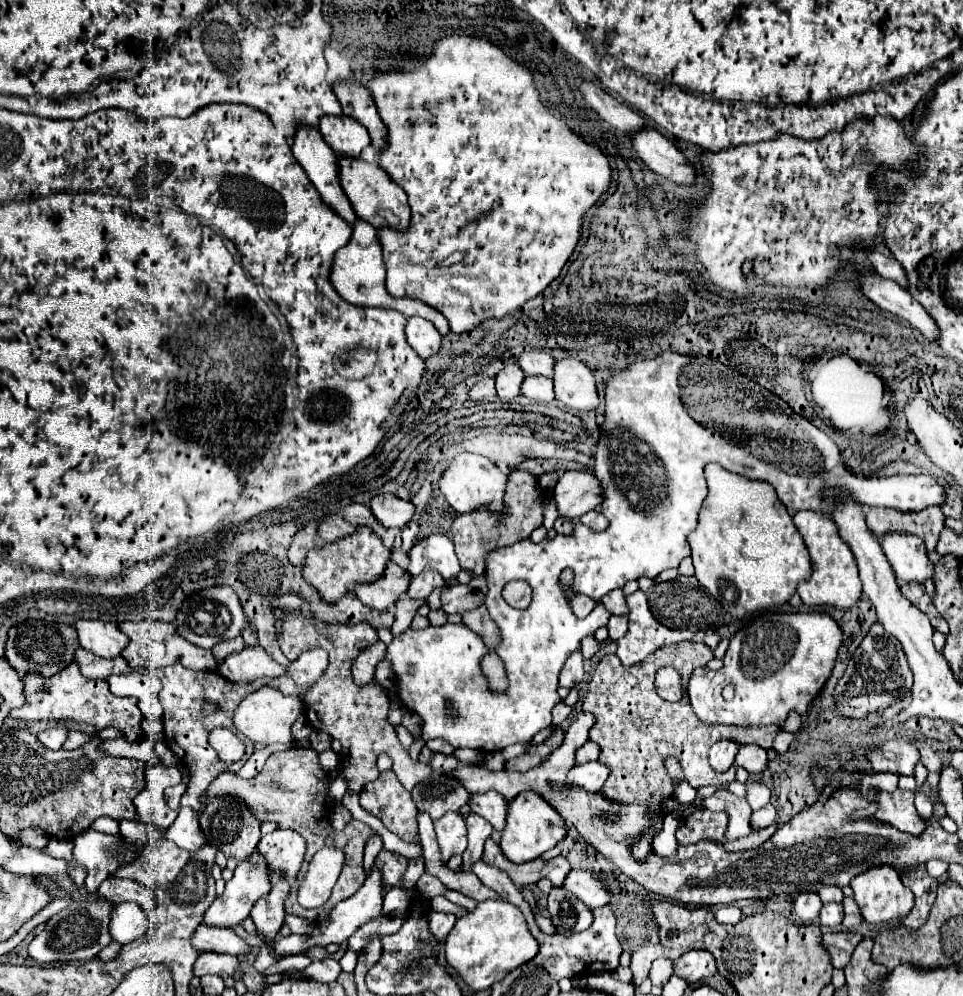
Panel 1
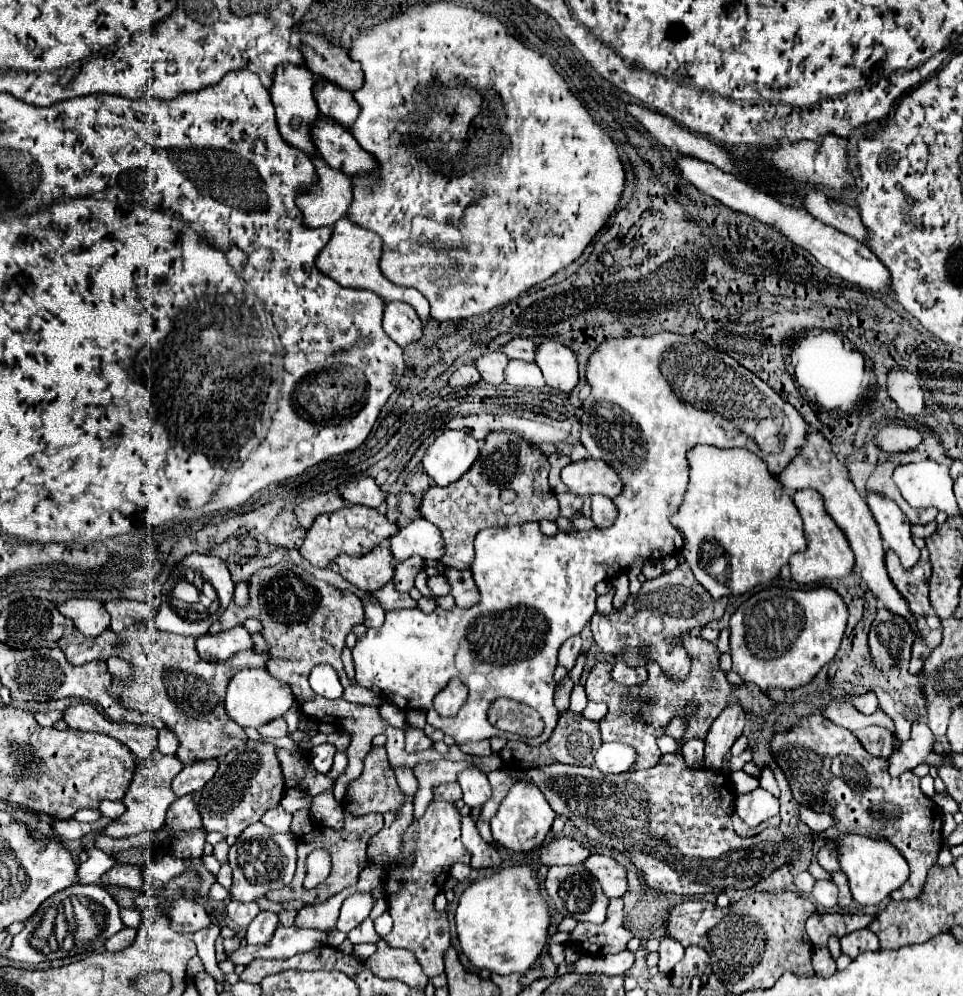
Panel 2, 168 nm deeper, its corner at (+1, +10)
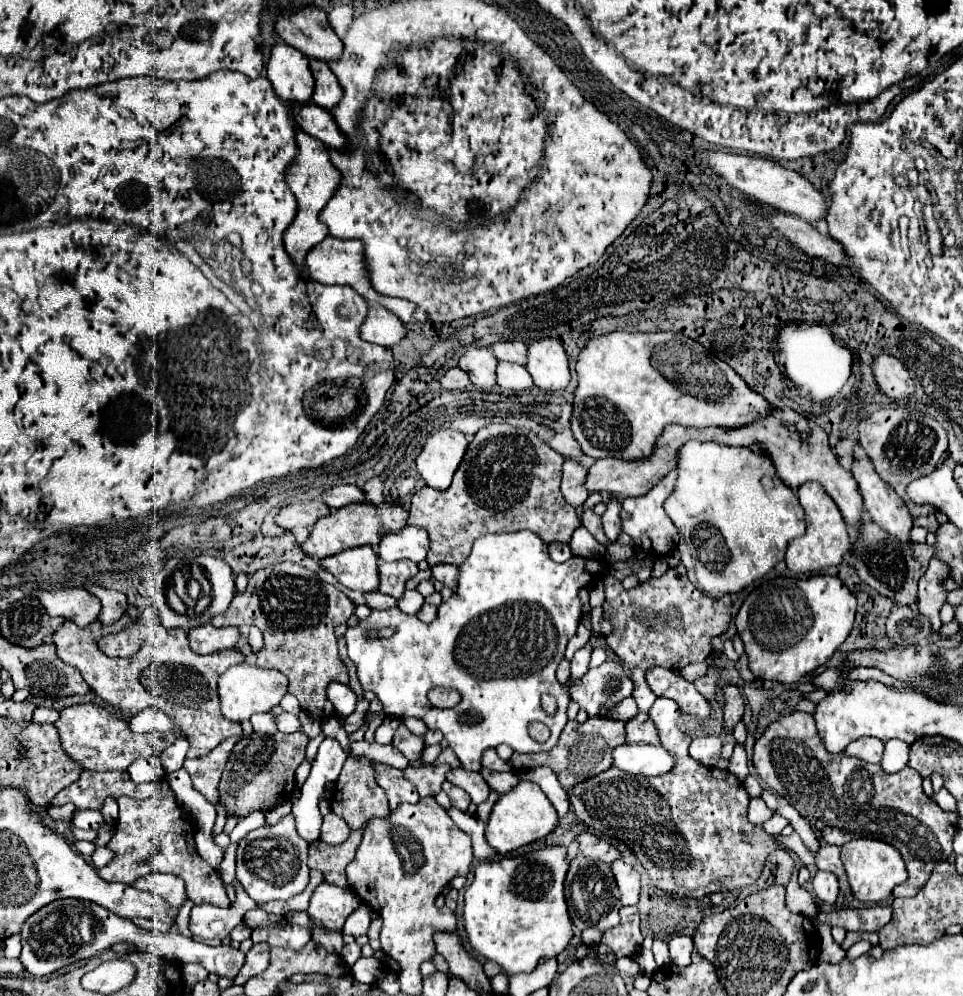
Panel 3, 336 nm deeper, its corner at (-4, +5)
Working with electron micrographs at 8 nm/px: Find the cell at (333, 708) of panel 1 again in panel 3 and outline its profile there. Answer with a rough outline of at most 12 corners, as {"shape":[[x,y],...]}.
{"shape":[[312,570],[250,576],[216,628],[258,626],[256,665],[280,670],[304,712],[334,715],[349,683],[334,628],[354,602]]}

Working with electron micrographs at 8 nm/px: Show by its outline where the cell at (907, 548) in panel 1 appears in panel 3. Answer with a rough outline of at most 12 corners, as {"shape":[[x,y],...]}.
{"shape":[[868,458],[852,474],[864,508],[882,530],[912,542],[914,524],[900,496]]}

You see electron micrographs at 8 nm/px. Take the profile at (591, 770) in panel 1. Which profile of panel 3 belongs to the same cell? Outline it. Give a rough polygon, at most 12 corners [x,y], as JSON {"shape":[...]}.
{"shape":[[622,744],[612,766],[634,776],[660,776],[674,760],[662,746]]}

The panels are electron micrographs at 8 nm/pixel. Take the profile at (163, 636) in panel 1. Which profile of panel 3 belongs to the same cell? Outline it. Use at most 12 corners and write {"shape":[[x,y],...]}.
{"shape":[[88,586],[100,600],[100,622],[112,626],[126,614],[128,600],[122,592]]}

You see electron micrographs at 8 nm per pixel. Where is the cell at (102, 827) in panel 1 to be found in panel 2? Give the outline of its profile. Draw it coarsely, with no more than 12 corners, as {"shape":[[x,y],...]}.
{"shape":[[79,809],[71,819],[93,823],[101,817],[97,809]]}

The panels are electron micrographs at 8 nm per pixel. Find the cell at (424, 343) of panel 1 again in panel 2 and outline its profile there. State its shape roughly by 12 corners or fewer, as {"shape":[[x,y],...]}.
{"shape":[[387,301],[383,331],[405,347],[421,337],[415,311]]}

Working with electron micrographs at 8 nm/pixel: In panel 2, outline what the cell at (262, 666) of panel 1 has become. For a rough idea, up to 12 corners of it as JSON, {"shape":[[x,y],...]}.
{"shape":[[243,625],[197,637],[199,657],[225,661],[253,647]]}

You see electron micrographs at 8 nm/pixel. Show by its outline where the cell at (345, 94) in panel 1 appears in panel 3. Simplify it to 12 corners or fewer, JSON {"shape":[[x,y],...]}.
{"shape":[[286,10],[276,32],[310,60],[334,62],[342,40],[324,10]]}

